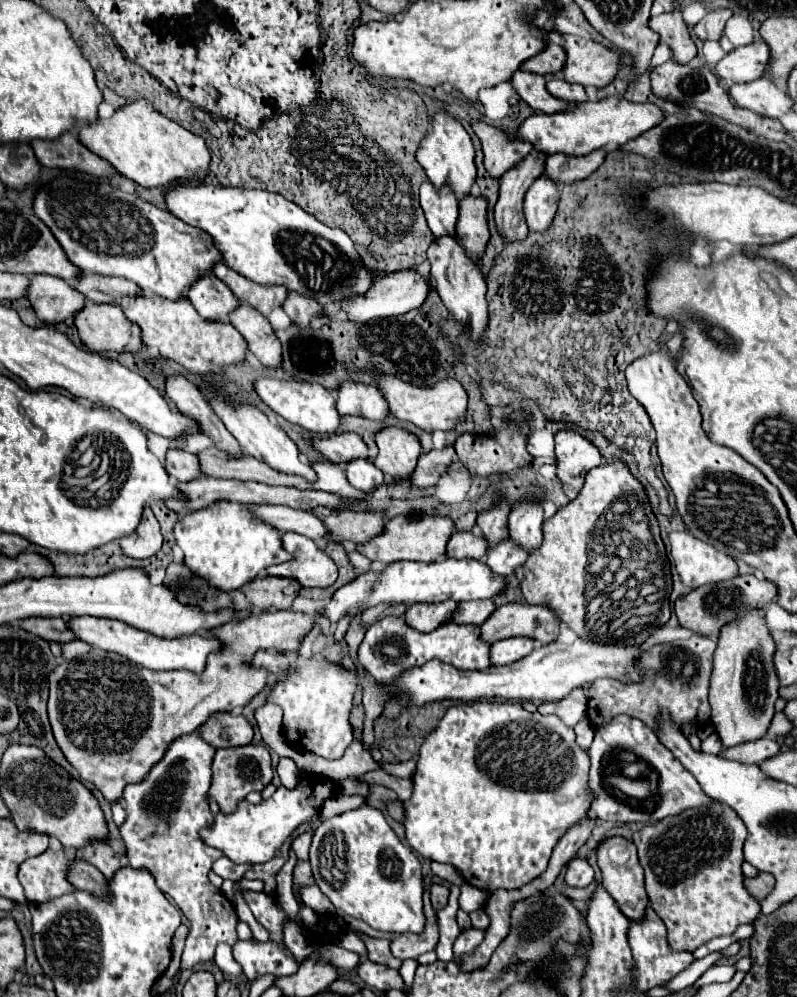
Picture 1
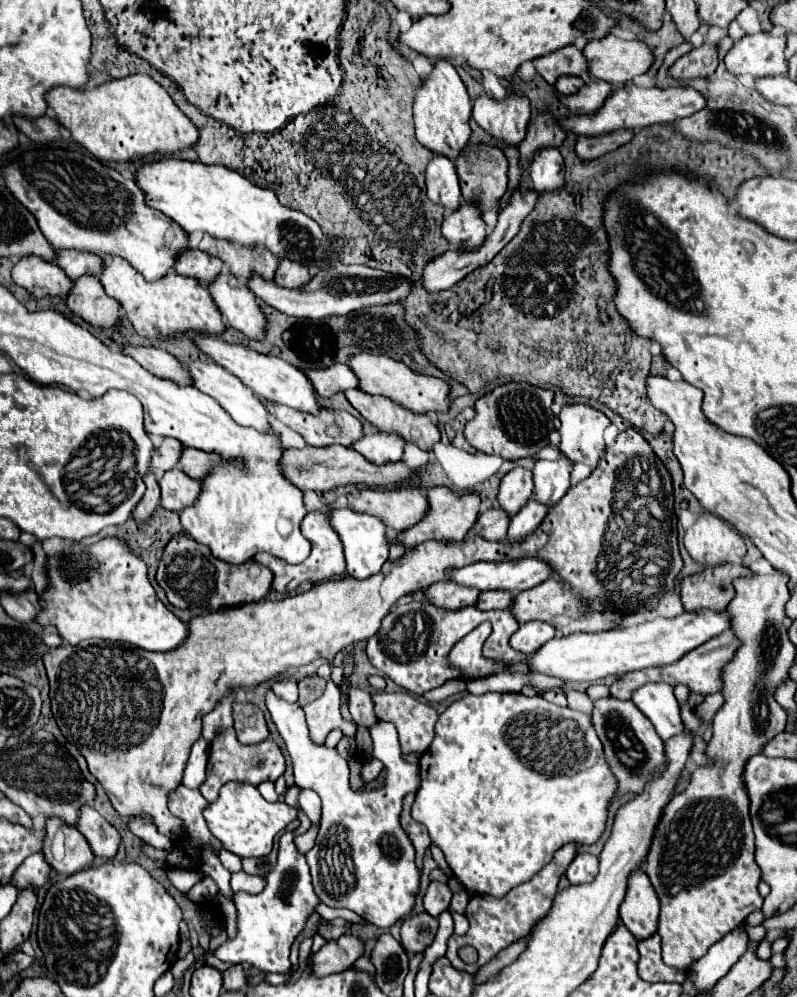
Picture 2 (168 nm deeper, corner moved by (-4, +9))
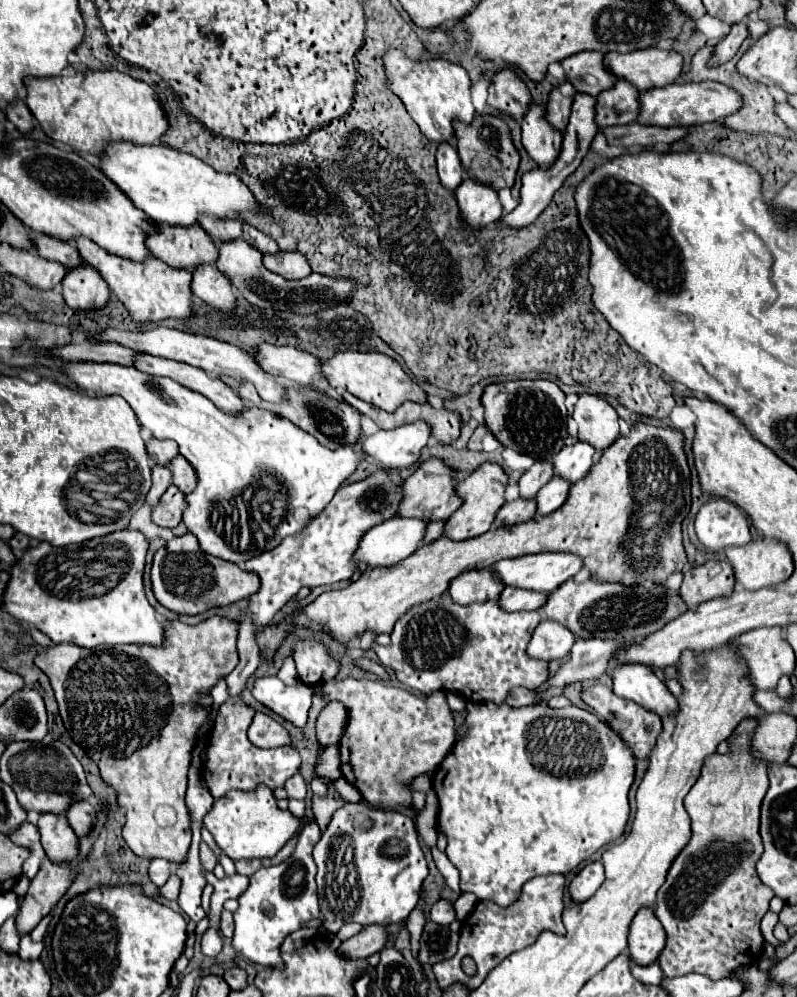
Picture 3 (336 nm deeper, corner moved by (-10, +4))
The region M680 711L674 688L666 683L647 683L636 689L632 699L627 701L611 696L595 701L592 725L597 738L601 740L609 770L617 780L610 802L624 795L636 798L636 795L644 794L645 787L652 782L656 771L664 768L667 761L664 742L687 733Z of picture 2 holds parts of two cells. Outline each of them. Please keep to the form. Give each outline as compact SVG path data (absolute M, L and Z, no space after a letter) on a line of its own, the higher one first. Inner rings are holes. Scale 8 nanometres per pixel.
M647 683L636 689L630 700L650 720L662 741L668 742L669 739L687 733L672 686Z
M611 696L596 700L592 714L592 725L601 740L602 751L609 770L617 780L617 787L610 802L624 795L636 798L644 794L645 787L652 782L656 771L664 768L667 761L664 741L646 715L631 700L623 701Z

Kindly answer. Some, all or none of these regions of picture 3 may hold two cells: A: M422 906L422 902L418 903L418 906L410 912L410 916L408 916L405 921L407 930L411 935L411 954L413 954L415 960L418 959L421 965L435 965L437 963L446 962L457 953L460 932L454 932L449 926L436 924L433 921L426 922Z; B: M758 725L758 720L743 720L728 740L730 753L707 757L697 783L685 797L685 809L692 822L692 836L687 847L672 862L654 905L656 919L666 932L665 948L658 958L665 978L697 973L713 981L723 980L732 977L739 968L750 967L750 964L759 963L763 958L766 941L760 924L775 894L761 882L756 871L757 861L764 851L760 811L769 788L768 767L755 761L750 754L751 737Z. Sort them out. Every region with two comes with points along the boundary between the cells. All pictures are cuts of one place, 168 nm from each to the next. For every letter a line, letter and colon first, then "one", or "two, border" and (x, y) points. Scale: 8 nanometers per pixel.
A: two, border (426, 922), (422, 927), (419, 939), (418, 958)
B: one

